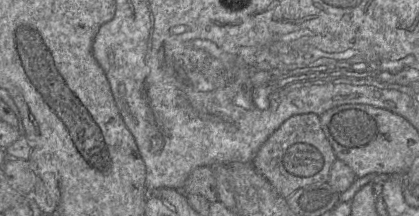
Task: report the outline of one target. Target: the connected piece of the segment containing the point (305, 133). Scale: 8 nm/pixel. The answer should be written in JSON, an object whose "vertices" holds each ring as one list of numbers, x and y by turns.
{"vertices":[[298,114,287,119,260,147,251,164,276,192,287,198,298,189,317,182,328,182,335,152,321,128,320,116]]}

